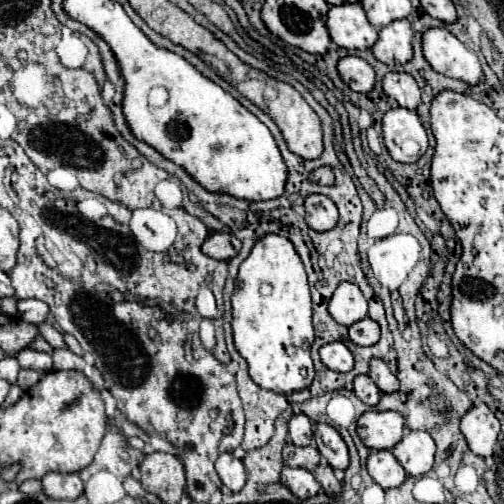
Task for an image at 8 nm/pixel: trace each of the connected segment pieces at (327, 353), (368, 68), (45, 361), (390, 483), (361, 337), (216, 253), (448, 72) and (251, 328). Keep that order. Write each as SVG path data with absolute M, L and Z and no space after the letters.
M334 341L334 343L322 345L320 347L320 359L322 359L322 363L328 369L338 371L338 373L346 373L354 365L352 353L350 353L350 349L342 341Z
M344 57L338 61L338 73L342 81L358 93L370 93L376 83L374 67L362 57Z
M22 349L18 353L18 363L22 369L34 369L34 371L50 371L52 369L52 357L48 353L40 353L40 351L34 351L34 349Z
M384 449L384 451L372 451L368 457L368 473L370 477L384 489L392 489L398 487L406 481L406 471L402 469L402 465L398 463L398 459L394 457L392 451Z
M370 317L356 321L354 325L350 325L348 331L350 331L352 343L356 345L374 345L380 339L380 327Z
M212 233L204 245L202 251L212 257L212 259L222 259L228 261L232 259L238 251L242 249L242 243L238 241L238 237L234 237L232 233Z
M430 29L422 37L422 49L426 61L440 75L460 79L468 85L478 85L484 81L478 55L458 41L446 29Z
M266 235L256 241L240 265L232 309L234 345L246 359L248 373L256 385L280 395L310 387L314 381L314 365L310 359L310 347L314 343L312 299L304 265L286 237Z

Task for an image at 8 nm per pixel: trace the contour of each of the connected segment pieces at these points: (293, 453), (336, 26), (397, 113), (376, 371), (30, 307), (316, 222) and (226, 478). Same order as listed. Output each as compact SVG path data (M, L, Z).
M288 443L284 447L282 457L284 457L284 465L304 467L308 471L316 471L316 467L320 463L320 453L312 445L308 445L308 447L296 447L294 443Z
M346 3L330 7L328 11L328 31L332 41L344 49L370 49L378 41L378 29L370 25L360 3Z
M396 107L382 119L384 143L394 161L416 163L428 149L428 135L416 111Z
M374 357L370 361L370 373L368 375L372 377L372 381L378 385L378 389L382 393L394 393L394 391L398 391L398 377L390 371L390 367L388 367L386 361Z
M38 299L18 301L18 315L26 323L34 323L34 325L44 323L48 313L50 313L50 307L44 301L38 301Z
M310 195L304 203L306 223L314 231L330 231L338 223L338 209L326 195Z
M222 453L216 461L216 471L222 479L222 483L230 489L230 491L240 491L246 483L246 469L242 465L240 459L236 459L232 453Z

